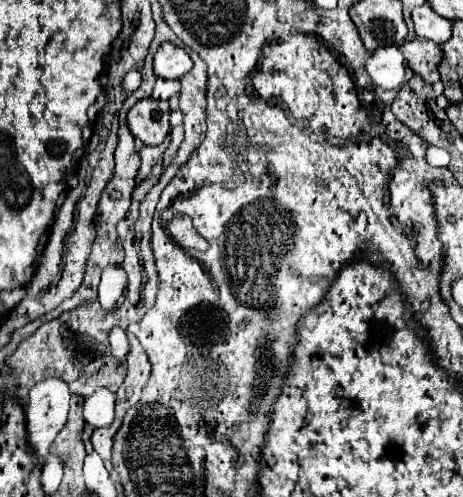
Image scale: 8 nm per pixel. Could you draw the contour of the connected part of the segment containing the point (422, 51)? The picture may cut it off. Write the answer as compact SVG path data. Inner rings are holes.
M414 39L414 41L402 43L400 51L406 57L408 65L412 67L412 71L422 75L422 79L426 83L432 85L432 83L440 81L440 73L438 73L438 65L440 65L440 59L442 59L440 45L436 45L432 41Z

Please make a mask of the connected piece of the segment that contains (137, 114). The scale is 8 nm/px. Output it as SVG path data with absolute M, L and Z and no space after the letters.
M146 97L128 111L128 127L146 145L160 145L170 133L168 101Z

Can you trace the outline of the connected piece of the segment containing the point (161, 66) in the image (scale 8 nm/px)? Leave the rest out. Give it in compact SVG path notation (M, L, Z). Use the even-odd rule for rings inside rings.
M162 43L154 55L154 73L164 79L180 79L194 67L184 47L174 43Z

